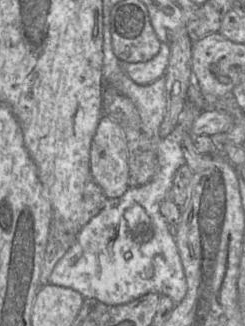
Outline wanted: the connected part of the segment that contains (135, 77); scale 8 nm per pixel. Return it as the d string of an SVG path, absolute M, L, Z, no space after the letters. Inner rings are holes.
M162 43L159 53L146 62L120 61L125 74L138 85L147 85L165 75L170 59L170 45Z

